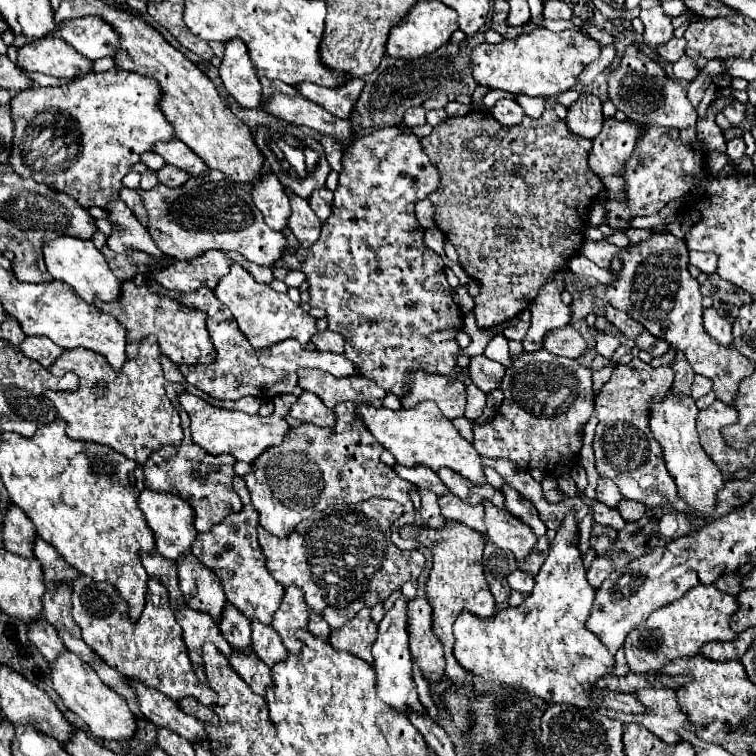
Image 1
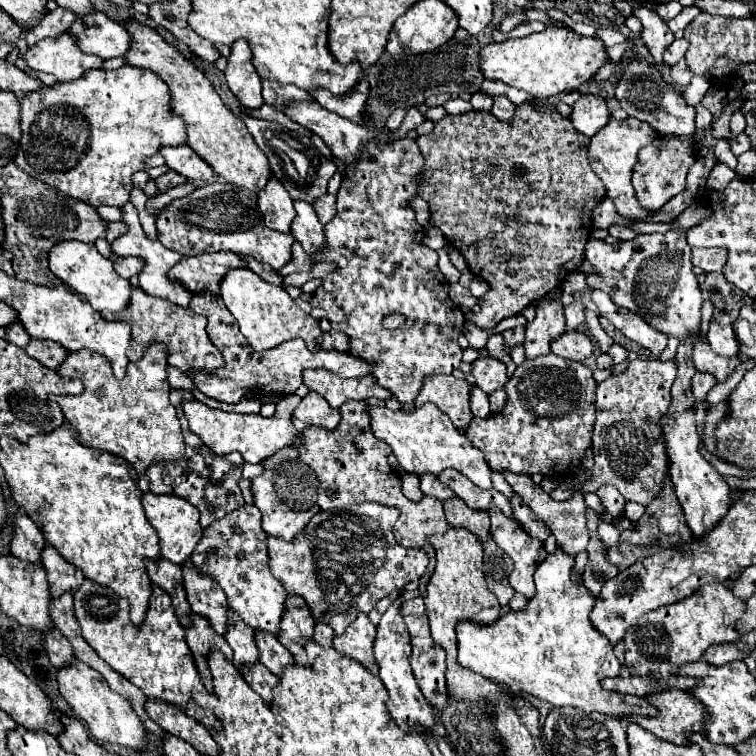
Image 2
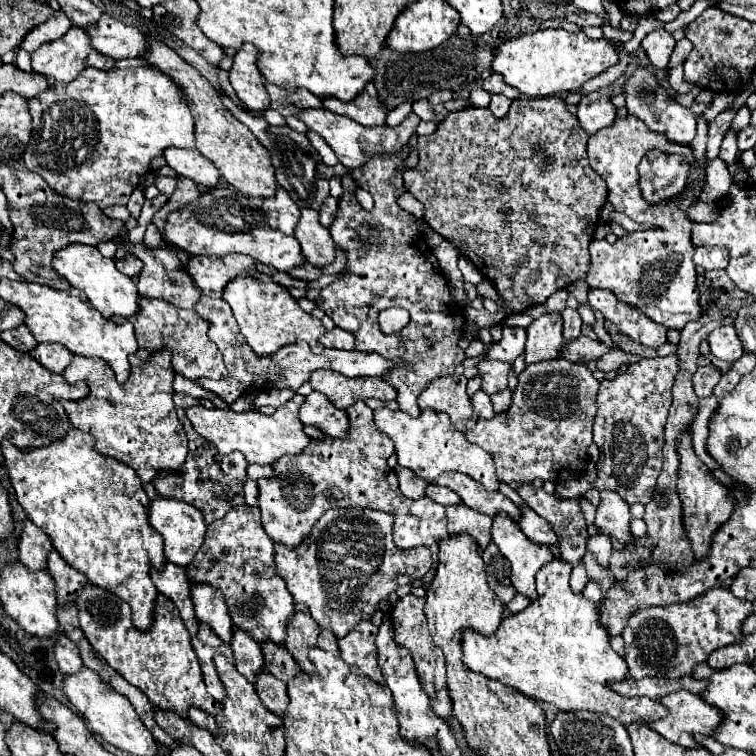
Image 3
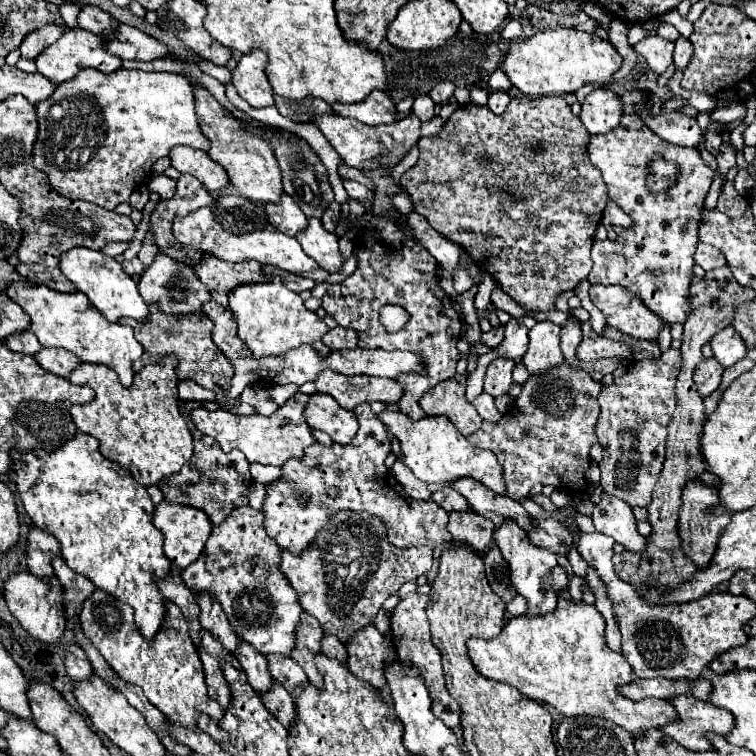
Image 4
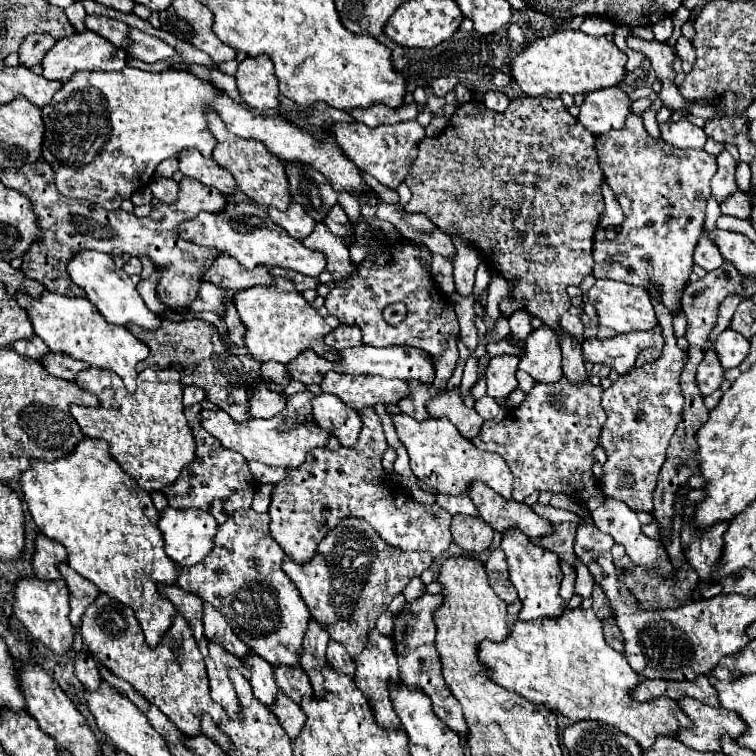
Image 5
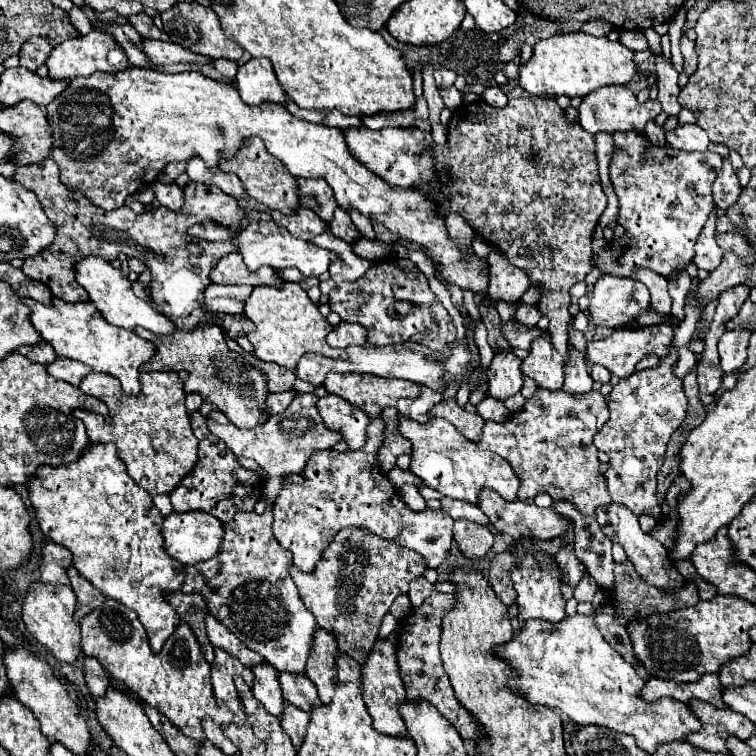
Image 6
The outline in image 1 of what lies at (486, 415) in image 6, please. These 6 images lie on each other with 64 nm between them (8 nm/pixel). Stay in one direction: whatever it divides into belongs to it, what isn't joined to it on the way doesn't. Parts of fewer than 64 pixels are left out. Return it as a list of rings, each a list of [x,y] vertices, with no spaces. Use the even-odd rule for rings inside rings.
[[[470,384],[470,386],[468,386],[468,404],[466,404],[464,416],[466,416],[468,420],[476,420],[476,418],[482,416],[484,408],[486,408],[486,394],[484,394],[478,386]]]

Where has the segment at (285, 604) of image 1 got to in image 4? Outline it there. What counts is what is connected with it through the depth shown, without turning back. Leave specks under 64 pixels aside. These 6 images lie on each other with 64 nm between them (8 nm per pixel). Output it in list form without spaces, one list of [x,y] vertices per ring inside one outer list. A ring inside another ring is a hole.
[[[304,612],[302,622],[296,630],[296,648],[292,652],[292,658],[304,668],[308,680],[318,688],[322,688],[322,676],[314,664],[314,658],[320,654],[322,638],[324,638],[324,630],[320,628],[318,620]]]

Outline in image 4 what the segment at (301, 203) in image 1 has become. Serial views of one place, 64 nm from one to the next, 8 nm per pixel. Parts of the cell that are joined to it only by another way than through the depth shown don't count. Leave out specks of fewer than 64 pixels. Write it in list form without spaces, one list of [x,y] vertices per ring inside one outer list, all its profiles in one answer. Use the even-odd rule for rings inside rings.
[[[310,218],[308,228],[302,234],[298,234],[296,240],[302,244],[304,252],[330,274],[342,270],[344,258],[338,248],[338,236],[328,232],[318,218]]]

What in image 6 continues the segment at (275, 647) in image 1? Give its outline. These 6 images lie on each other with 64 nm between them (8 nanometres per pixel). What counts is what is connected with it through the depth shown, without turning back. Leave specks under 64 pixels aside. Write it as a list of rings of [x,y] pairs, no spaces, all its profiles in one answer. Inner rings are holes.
[[[280,672],[278,680],[280,680],[280,688],[282,688],[282,694],[284,694],[284,700],[288,700],[290,704],[298,706],[306,714],[310,714],[312,706],[322,704],[320,698],[318,698],[316,686],[306,676],[292,674],[292,672]]]

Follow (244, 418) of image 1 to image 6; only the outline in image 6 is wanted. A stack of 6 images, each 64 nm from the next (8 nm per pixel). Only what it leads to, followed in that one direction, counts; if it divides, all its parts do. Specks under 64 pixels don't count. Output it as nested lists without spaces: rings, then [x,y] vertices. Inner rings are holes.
[[[298,394],[294,402],[288,406],[288,410],[280,416],[272,416],[266,424],[256,426],[252,430],[240,430],[236,428],[220,410],[214,410],[208,416],[208,428],[214,436],[226,442],[226,446],[236,454],[236,456],[246,456],[252,458],[260,468],[266,470],[266,482],[262,486],[262,496],[272,502],[276,500],[284,484],[284,478],[288,474],[302,474],[306,468],[306,462],[316,450],[328,450],[334,444],[342,442],[342,434],[336,434],[328,430],[318,414],[318,396],[316,394]]]

